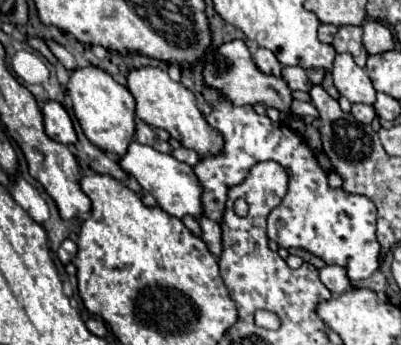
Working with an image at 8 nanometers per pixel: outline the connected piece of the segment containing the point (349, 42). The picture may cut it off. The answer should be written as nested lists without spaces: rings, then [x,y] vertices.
[[[340,27],[332,45],[336,53],[352,53],[355,63],[362,68],[365,67],[368,54],[362,44],[362,27]]]

